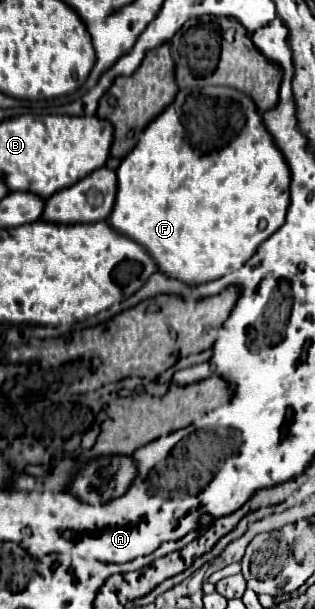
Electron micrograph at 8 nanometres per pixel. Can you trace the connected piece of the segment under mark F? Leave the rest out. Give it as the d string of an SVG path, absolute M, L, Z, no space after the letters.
M206 86L206 88L182 88L174 102L160 114L154 118L154 122L150 122L138 140L138 146L134 146L134 150L122 160L120 168L118 168L118 194L116 194L116 204L114 210L108 218L108 222L122 234L134 238L136 242L140 242L148 252L152 252L156 264L160 270L164 270L166 274L172 274L172 278L180 278L182 282L188 284L200 284L200 282L210 282L216 278L222 278L228 272L234 272L238 268L242 268L252 254L256 252L256 248L268 240L282 224L286 218L286 210L290 206L290 168L288 162L284 158L284 154L276 148L272 134L266 130L264 120L254 104L254 100L230 86Z

